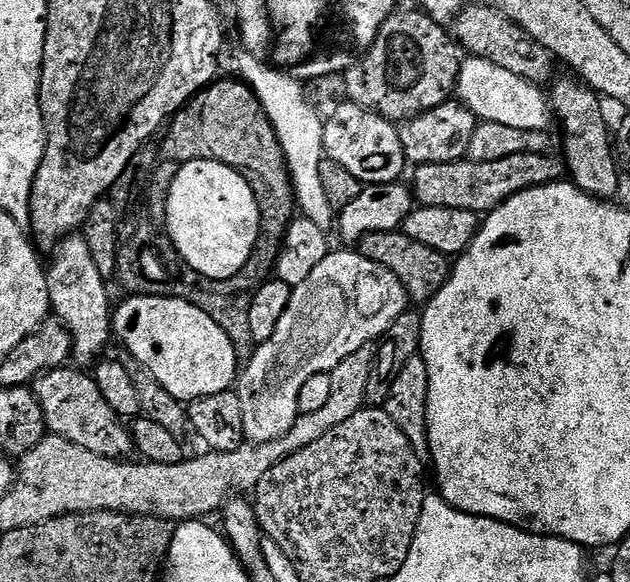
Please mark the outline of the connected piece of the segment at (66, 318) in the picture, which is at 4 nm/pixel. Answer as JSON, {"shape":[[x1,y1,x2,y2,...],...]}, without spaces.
{"shape":[[80,233,64,238,52,258,53,263,47,266,52,313,69,329,73,341,72,361,81,368,92,367,106,353,104,350,109,338,111,342,111,305,109,290,105,287,108,286,107,279,99,272,95,256,91,256,91,248]]}

